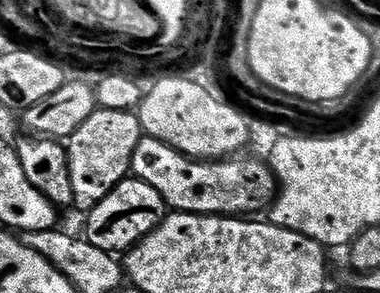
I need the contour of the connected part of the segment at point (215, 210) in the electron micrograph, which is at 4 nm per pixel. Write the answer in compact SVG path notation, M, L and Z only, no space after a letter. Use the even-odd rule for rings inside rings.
M149 135L141 137L138 149L134 149L132 175L162 193L172 211L195 215L248 217L253 214L251 211L263 212L271 208L278 194L276 174L265 160L263 163L260 159L251 159L248 153L211 161L192 159Z

